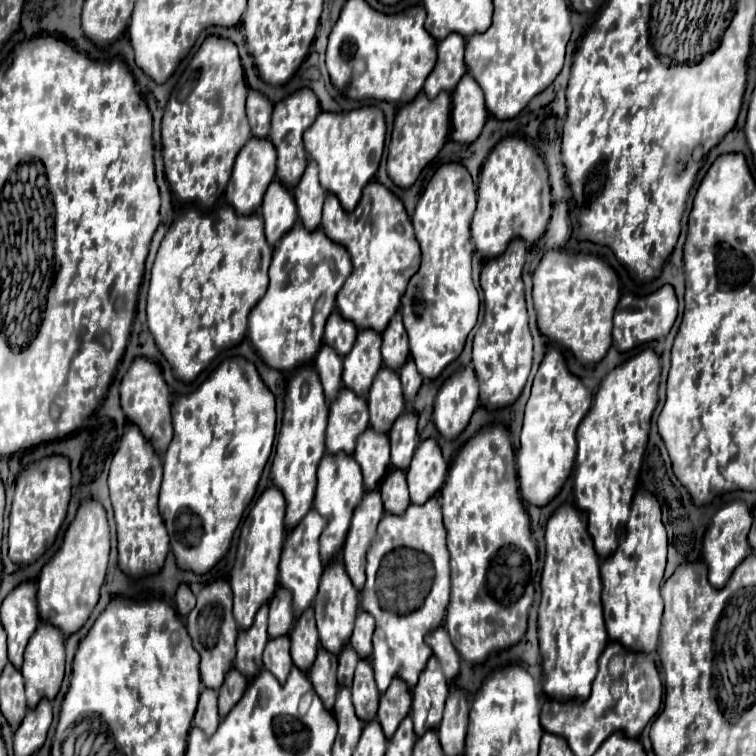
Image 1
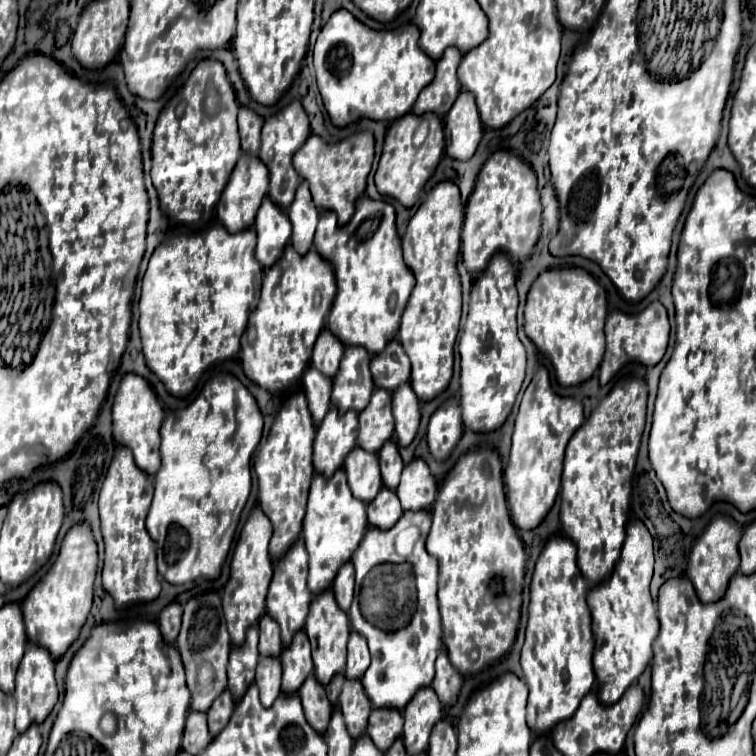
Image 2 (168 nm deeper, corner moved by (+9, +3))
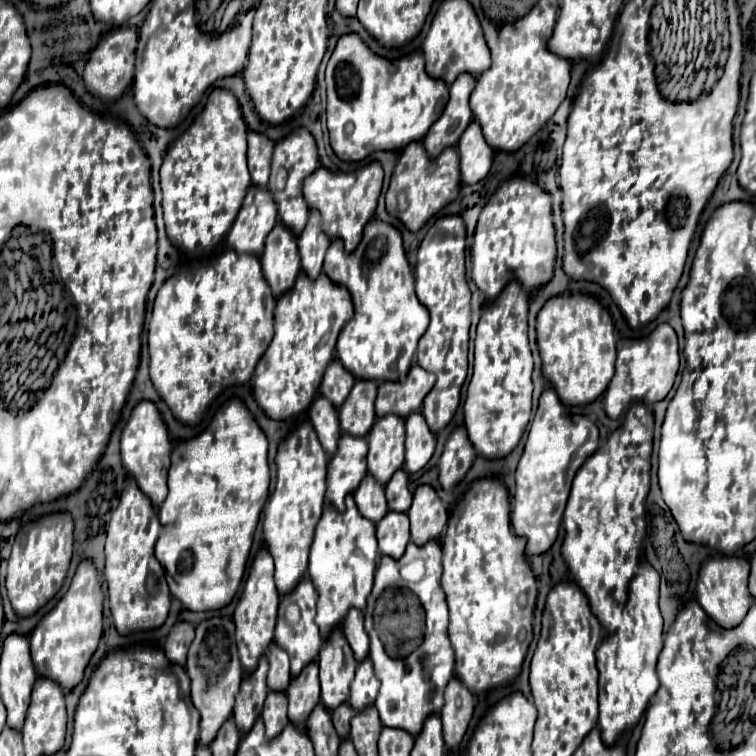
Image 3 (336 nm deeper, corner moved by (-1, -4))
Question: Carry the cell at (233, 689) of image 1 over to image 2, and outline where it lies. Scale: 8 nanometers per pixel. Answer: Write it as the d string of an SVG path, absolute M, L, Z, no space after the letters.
M224 691L210 707L208 715L208 731L210 737L216 737L216 733L220 733L220 729L224 729L224 725L228 725L228 717L232 715L234 709L234 699L228 691Z

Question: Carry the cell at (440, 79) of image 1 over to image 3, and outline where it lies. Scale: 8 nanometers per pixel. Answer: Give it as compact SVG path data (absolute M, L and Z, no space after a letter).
M462 72L452 84L450 84L450 98L442 112L442 116L430 126L426 138L422 140L428 154L434 158L446 144L456 146L458 138L462 136L466 124L472 120L472 110L468 106L468 96L474 90L474 76L468 72Z

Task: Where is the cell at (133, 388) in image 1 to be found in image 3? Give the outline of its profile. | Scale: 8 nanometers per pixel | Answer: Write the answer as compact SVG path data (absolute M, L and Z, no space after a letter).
M142 400L134 406L132 416L128 424L122 430L122 440L120 440L120 450L122 450L122 464L126 472L136 478L140 490L152 500L152 504L158 508L162 500L166 500L168 492L168 468L170 468L170 452L172 452L172 442L168 436L168 428L150 400Z

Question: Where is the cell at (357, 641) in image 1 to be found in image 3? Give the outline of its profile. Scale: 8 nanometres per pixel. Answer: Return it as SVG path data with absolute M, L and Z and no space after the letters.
M364 658L358 668L356 668L356 678L350 686L352 690L352 698L350 698L350 706L354 710L358 708L366 708L366 704L372 704L376 700L380 688L380 680L374 674L374 664L370 658Z

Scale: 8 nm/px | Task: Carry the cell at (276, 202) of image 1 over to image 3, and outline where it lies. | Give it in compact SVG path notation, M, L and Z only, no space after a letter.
M278 222L268 234L260 262L276 298L294 286L294 280L300 274L300 256L296 236L282 222Z

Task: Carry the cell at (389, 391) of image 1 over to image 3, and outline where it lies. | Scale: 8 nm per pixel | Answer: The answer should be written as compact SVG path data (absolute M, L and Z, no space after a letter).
M396 414L378 418L368 432L368 472L382 484L404 464L404 420Z

